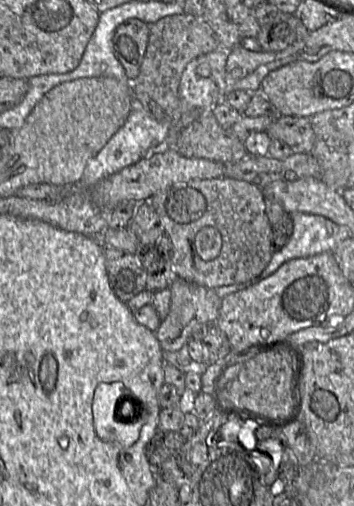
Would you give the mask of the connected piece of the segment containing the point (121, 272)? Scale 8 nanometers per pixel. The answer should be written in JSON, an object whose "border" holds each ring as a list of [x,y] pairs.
{"border":[[[104,245],[106,271],[112,290],[124,303],[146,287],[146,269],[136,254]]]}

